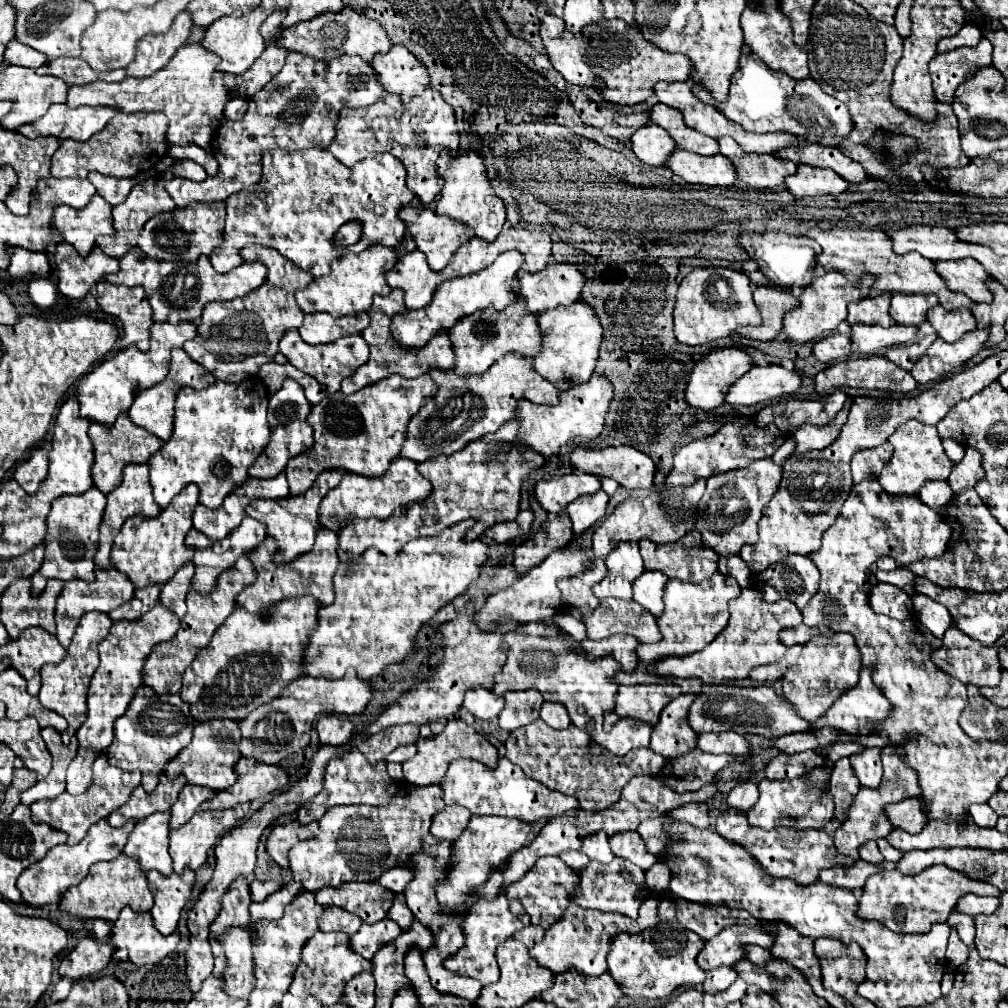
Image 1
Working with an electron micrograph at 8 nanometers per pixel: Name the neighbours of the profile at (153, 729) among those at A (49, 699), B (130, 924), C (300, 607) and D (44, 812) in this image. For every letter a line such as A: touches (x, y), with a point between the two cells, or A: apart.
A: apart
B: apart
C: touches (189, 707)
D: touches (114, 765)

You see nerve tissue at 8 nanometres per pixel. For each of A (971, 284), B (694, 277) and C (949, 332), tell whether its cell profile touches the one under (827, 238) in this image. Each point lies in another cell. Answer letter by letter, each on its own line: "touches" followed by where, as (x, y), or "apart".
A: touches (949, 288)
B: apart
C: touches (954, 308)

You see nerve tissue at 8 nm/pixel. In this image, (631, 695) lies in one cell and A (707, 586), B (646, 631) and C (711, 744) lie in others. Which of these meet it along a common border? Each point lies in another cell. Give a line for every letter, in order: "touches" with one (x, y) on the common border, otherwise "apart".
A: touches (641, 683)
B: apart
C: apart

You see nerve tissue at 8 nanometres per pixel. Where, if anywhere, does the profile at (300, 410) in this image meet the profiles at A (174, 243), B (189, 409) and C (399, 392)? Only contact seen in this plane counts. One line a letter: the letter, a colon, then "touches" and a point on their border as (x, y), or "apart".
A: apart
B: touches (268, 441)
C: touches (313, 439)

